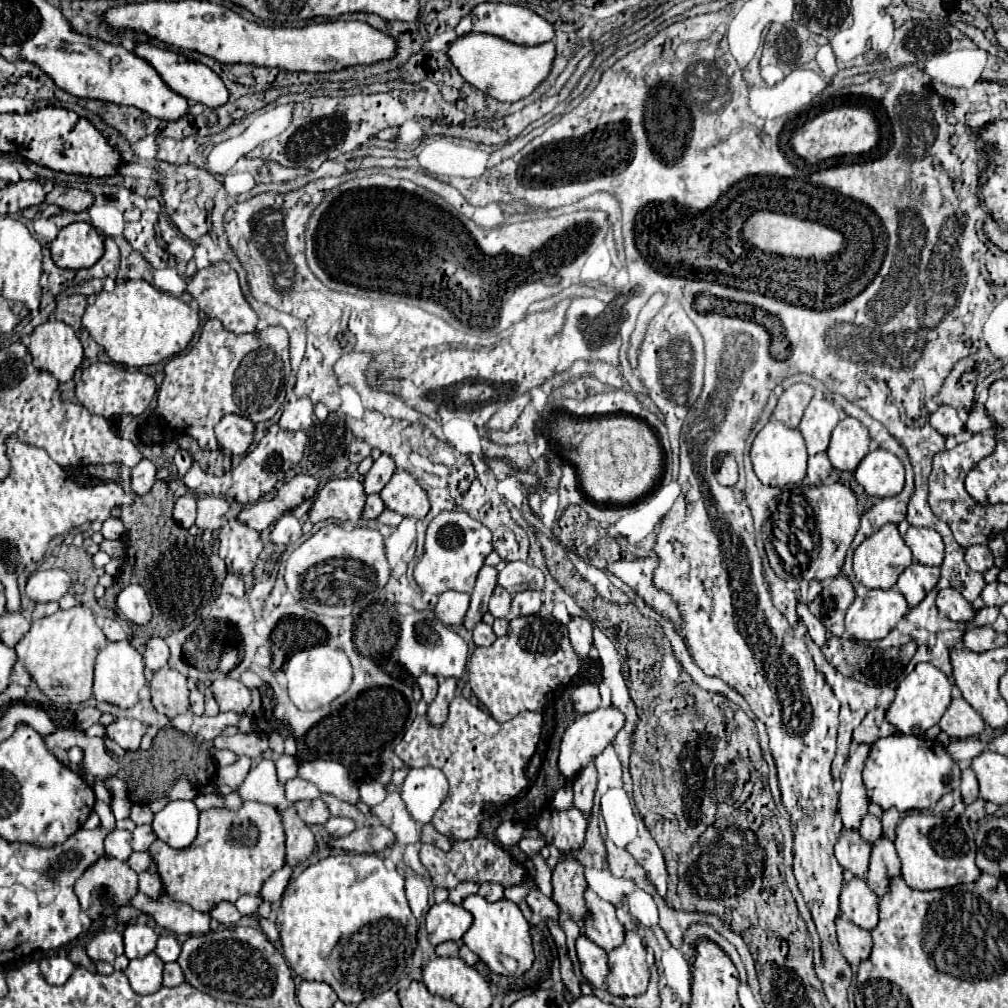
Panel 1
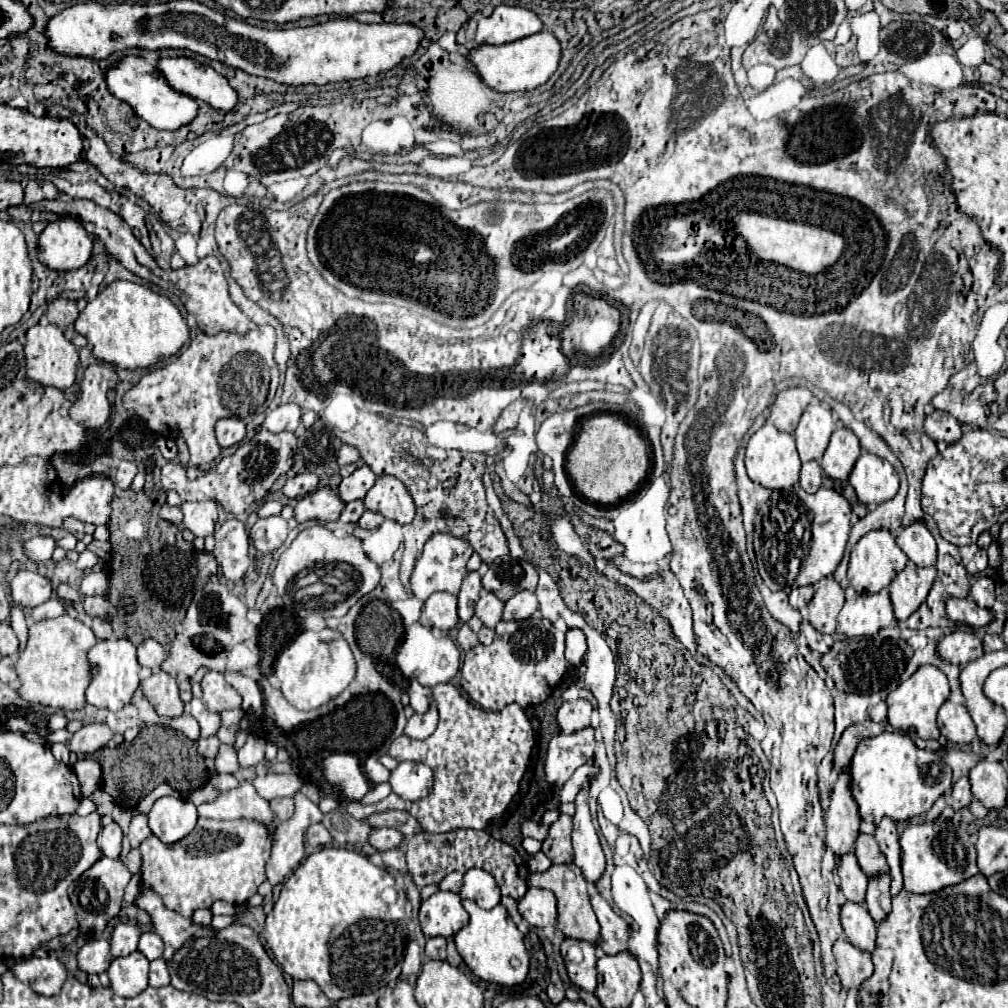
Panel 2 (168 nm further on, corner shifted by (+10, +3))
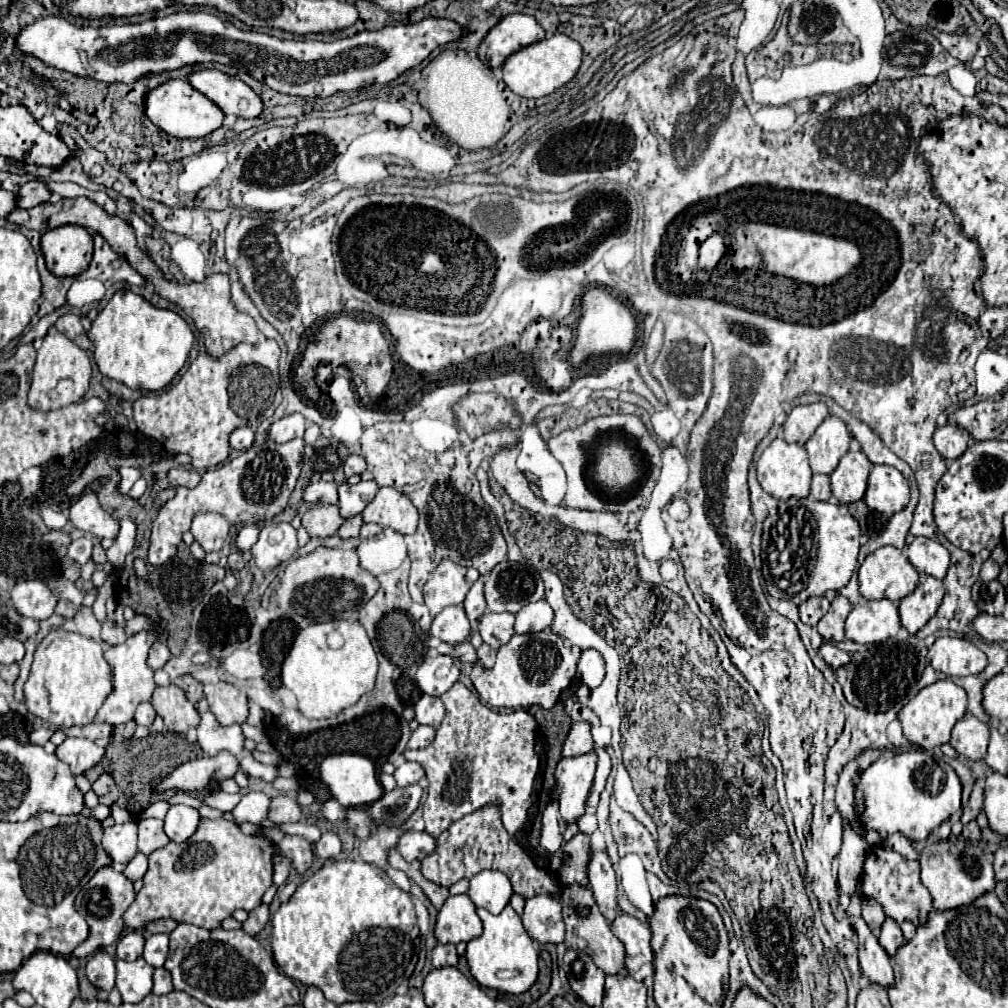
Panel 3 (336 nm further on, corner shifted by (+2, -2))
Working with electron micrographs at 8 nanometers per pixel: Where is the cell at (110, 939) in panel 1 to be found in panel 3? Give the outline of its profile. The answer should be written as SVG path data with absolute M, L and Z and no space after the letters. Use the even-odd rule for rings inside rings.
M97 951L89 957L85 973L97 989L111 991L115 987L115 957L105 951Z

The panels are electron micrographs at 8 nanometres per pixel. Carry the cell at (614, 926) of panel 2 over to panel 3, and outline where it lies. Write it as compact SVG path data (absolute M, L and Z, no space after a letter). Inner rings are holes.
M619 911L611 923L611 931L625 945L625 967L629 973L635 973L641 965L653 961L653 949L649 945L651 929L647 923Z

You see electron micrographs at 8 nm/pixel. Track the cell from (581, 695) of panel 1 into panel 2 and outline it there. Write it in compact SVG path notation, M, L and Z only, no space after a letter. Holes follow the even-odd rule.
M577 700L577 702L563 702L563 706L557 712L557 722L561 732L579 732L581 728L589 726L591 718L591 704L587 700Z

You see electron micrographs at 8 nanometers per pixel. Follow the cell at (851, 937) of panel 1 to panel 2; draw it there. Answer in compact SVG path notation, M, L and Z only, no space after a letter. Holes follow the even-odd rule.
M837 940L833 946L833 954L837 960L837 976L847 992L859 990L861 984L873 974L871 954L855 948L847 940Z

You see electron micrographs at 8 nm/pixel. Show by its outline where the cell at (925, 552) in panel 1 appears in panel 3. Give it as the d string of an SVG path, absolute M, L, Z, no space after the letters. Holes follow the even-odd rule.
M915 537L913 543L905 547L905 555L919 573L933 575L937 579L943 579L949 569L949 551L929 537Z

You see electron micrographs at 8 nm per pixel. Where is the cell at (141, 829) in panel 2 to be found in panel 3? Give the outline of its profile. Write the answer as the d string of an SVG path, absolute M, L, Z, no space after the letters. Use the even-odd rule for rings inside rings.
M145 819L139 821L139 851L149 855L155 849L161 849L169 843L169 837L163 831L163 821Z

